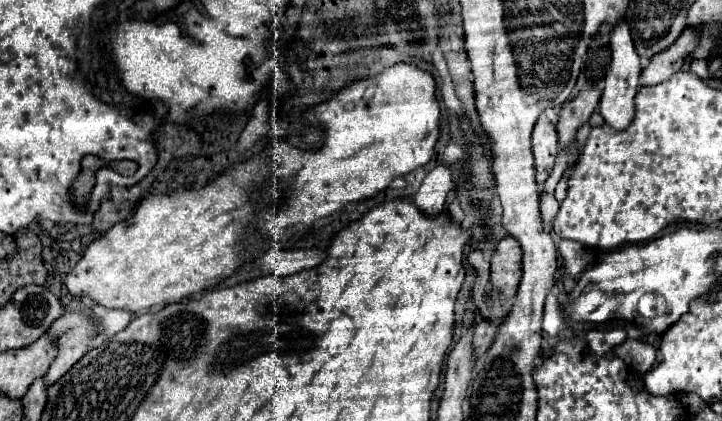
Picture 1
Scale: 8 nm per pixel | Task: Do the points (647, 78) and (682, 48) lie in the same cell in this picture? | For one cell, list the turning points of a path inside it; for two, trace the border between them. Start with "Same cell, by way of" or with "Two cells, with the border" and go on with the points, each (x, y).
Same cell, by way of (652, 72)

